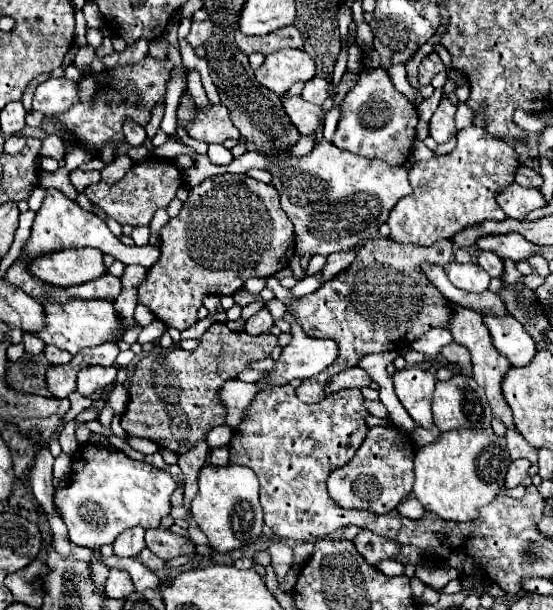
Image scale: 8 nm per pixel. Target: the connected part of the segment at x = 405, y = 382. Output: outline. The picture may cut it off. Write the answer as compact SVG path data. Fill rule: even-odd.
M416 365L398 371L392 379L396 395L414 423L424 429L432 429L432 393L436 385L434 373Z

